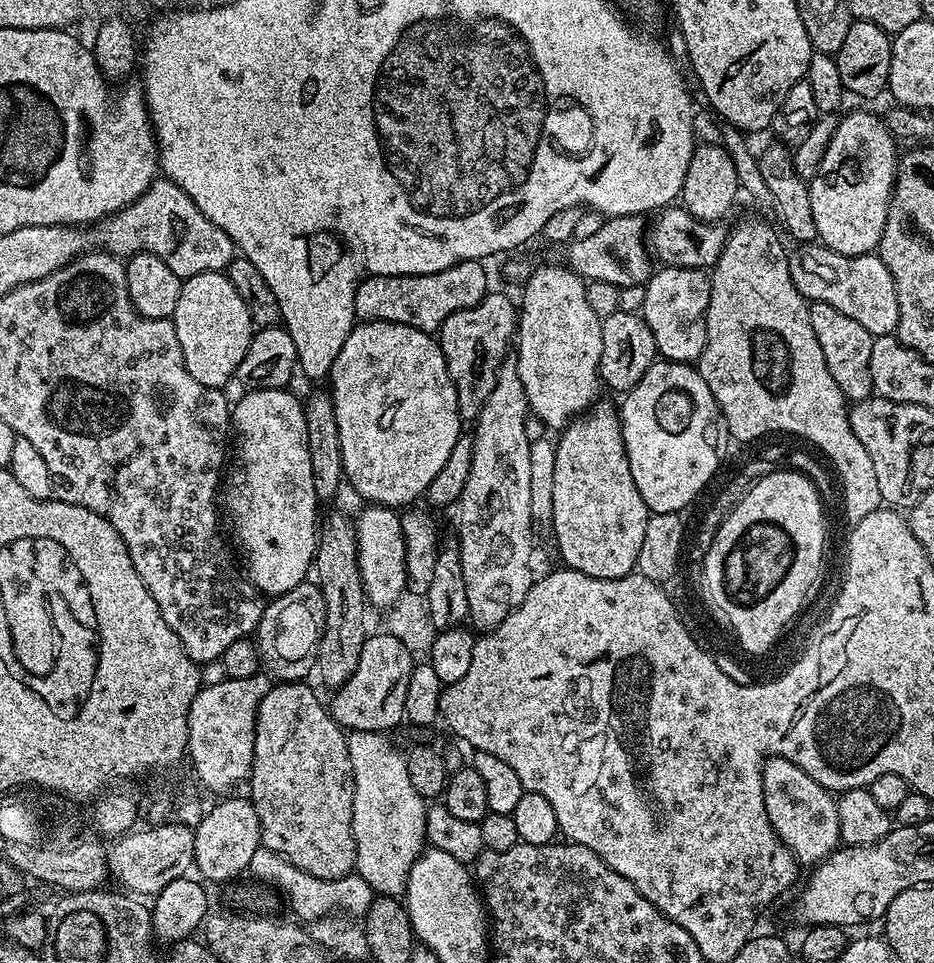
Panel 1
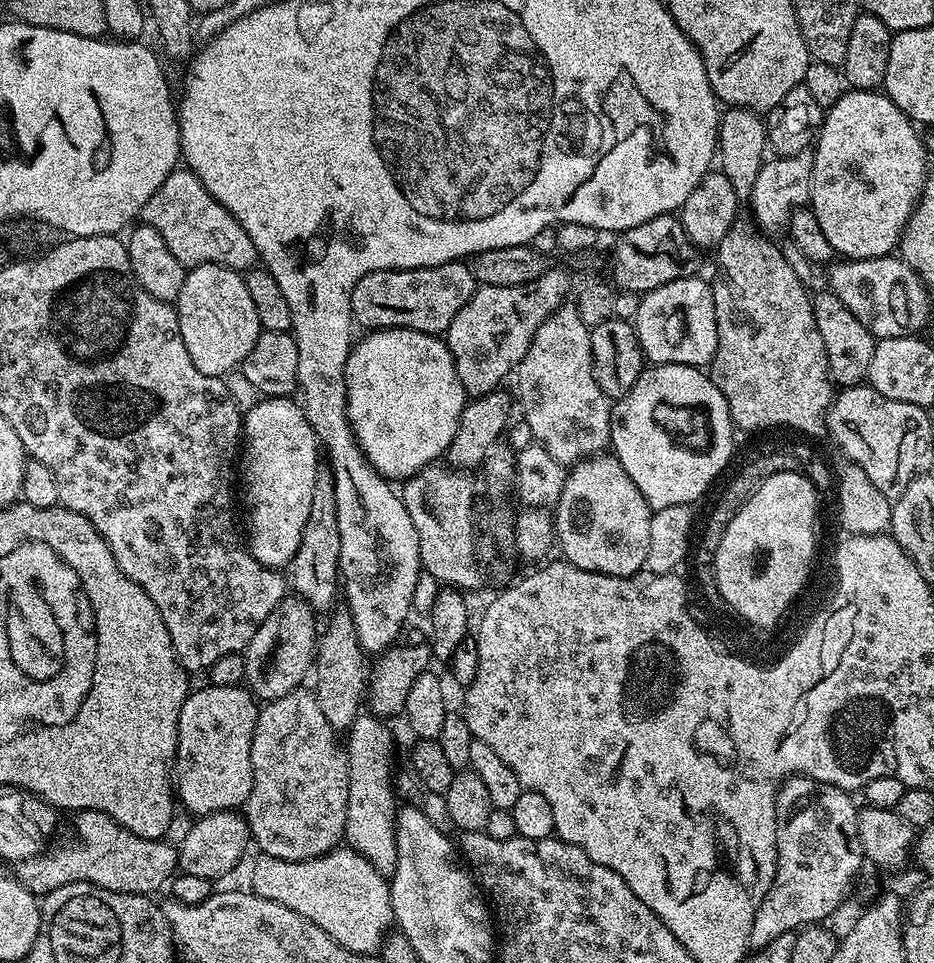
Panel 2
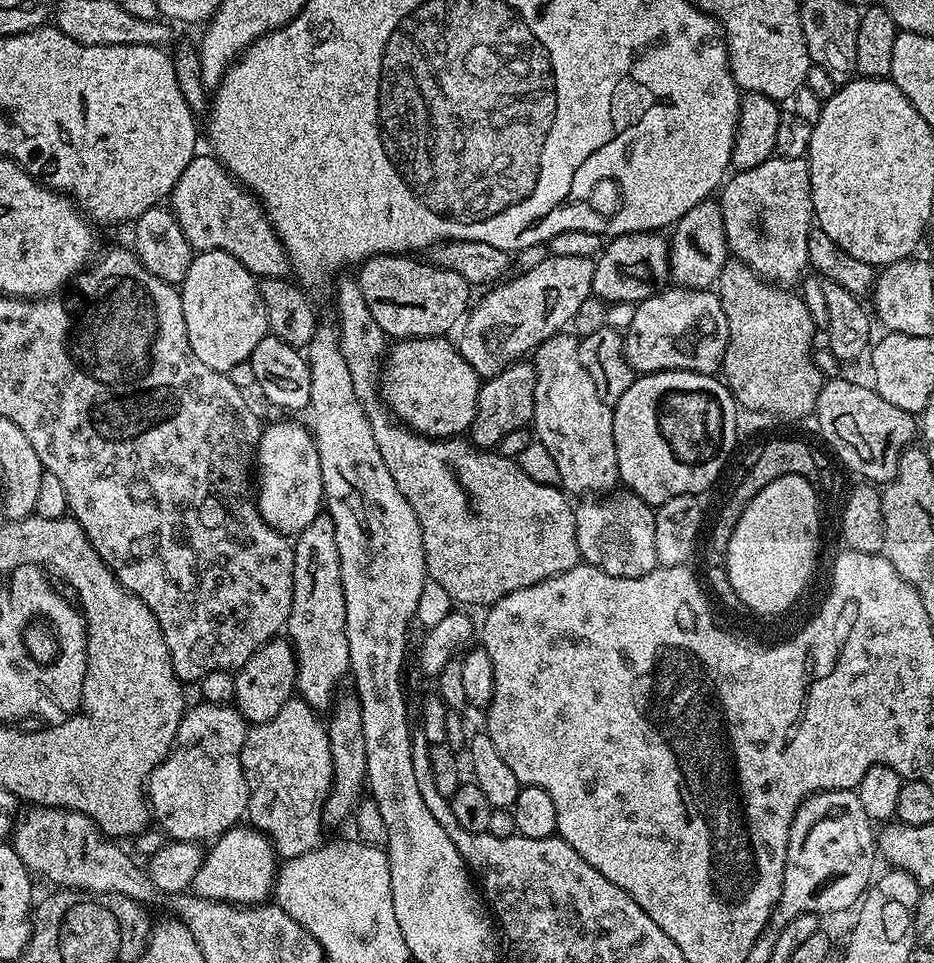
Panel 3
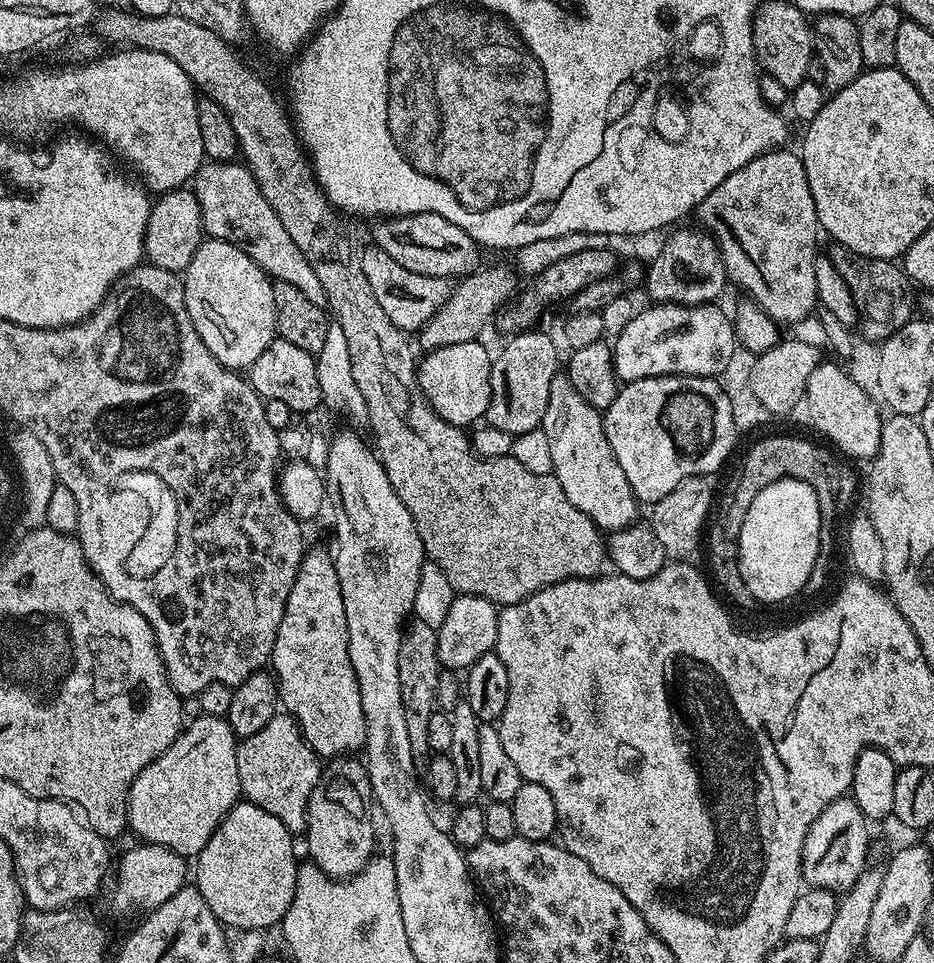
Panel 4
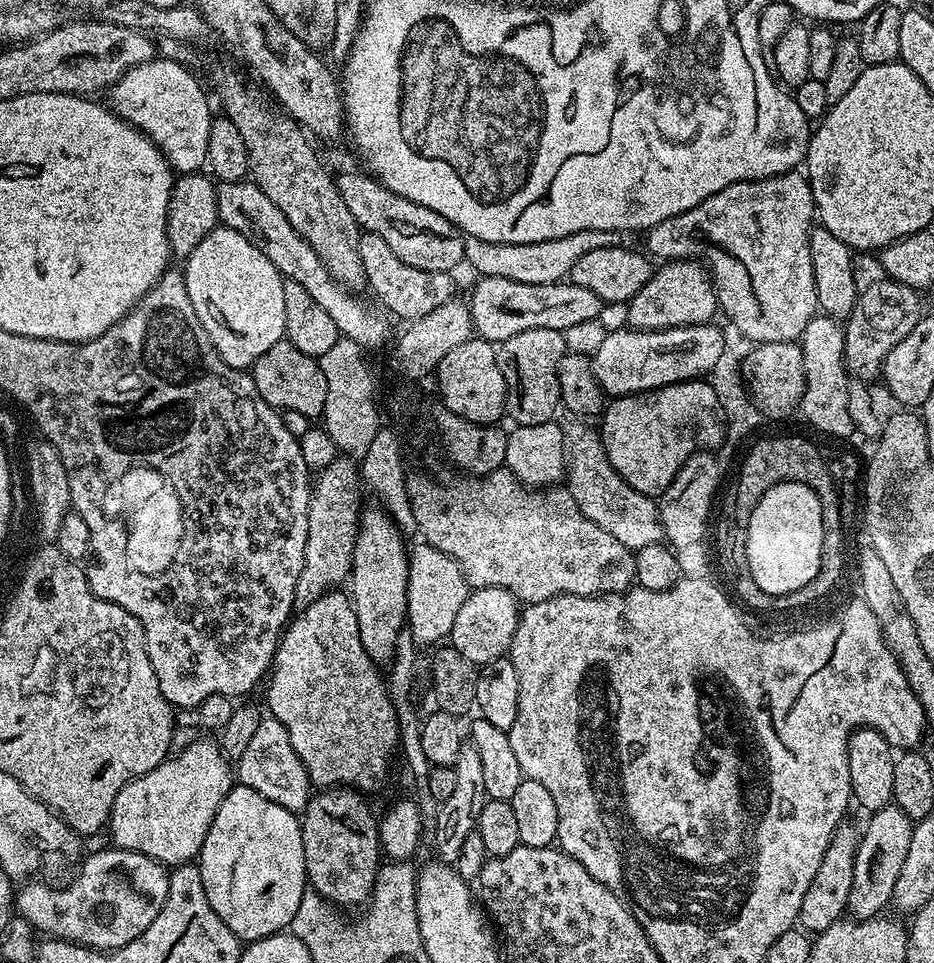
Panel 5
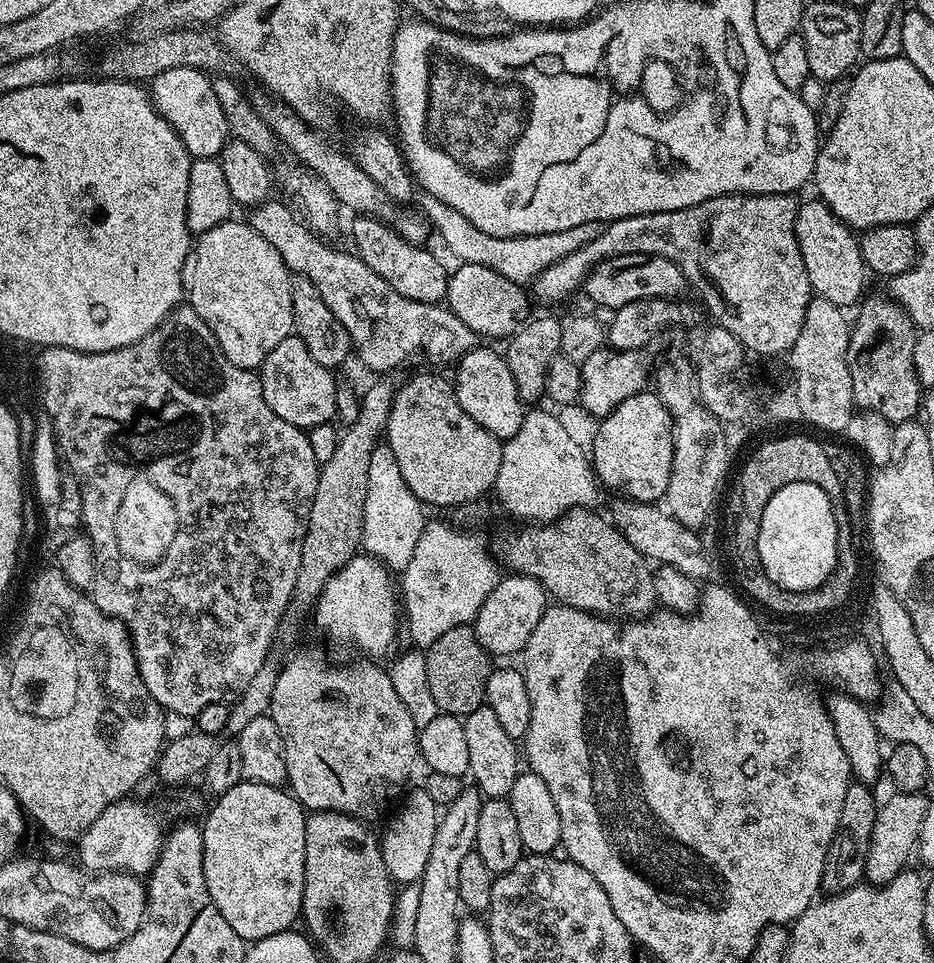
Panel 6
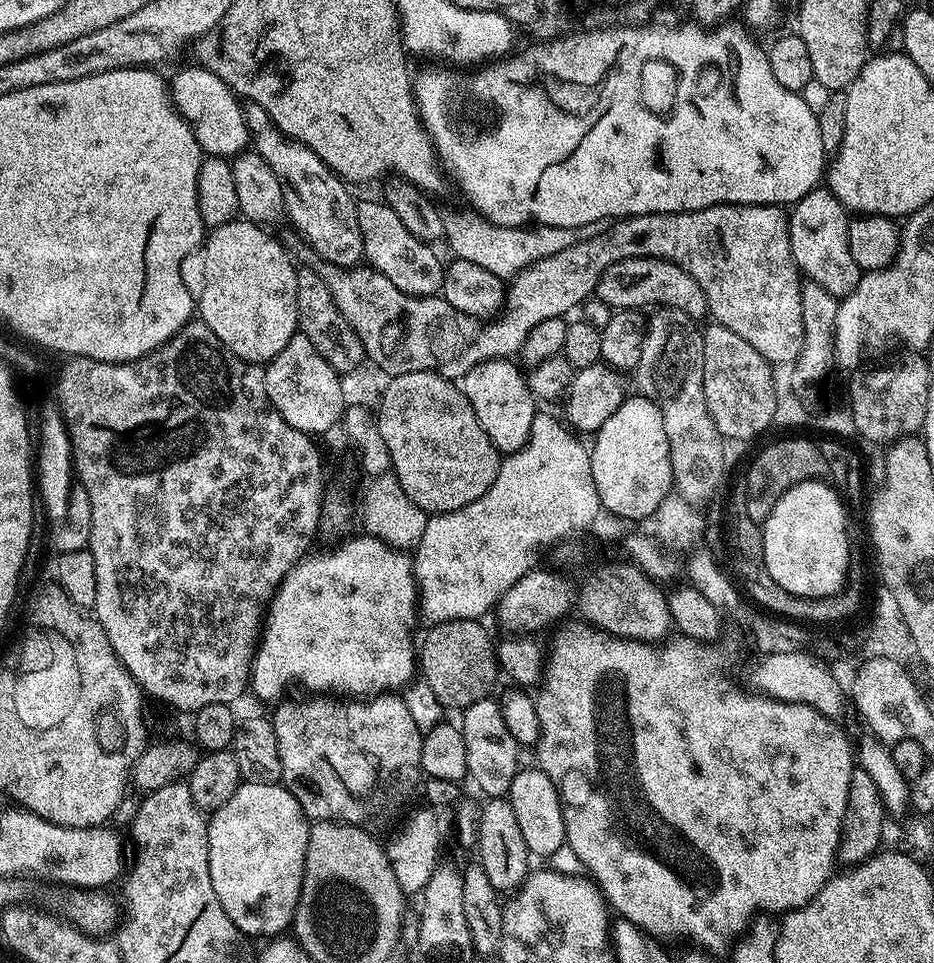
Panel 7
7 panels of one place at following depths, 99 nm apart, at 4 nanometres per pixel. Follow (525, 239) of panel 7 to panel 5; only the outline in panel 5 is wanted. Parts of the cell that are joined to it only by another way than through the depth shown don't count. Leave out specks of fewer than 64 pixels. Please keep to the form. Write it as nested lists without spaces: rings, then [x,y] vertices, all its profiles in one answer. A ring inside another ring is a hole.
[[[578,230],[562,238],[550,238],[546,242],[482,242],[482,238],[467,237],[464,242],[464,258],[467,267],[472,267],[480,276],[510,278],[510,282],[530,282],[531,284],[559,284],[571,273],[574,262],[590,250],[599,248],[619,248],[629,243],[626,232],[614,230]]]

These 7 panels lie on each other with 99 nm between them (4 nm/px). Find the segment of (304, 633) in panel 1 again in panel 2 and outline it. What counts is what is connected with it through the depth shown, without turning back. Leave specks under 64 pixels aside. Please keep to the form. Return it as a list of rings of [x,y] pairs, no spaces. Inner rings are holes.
[[[292,594],[273,610],[270,618],[266,618],[266,622],[262,622],[262,626],[258,626],[254,638],[250,638],[247,648],[242,653],[246,662],[244,684],[248,691],[256,697],[257,701],[277,700],[282,698],[282,694],[290,694],[305,683],[304,675],[307,672],[309,675],[310,669],[313,667],[318,643],[318,626],[316,630],[315,619],[317,620],[317,617],[312,609],[299,596]]]

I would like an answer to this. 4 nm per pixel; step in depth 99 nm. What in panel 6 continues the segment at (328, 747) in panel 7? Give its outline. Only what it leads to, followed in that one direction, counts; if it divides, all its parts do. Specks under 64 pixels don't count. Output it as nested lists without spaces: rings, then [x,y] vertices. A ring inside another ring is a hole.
[[[300,652],[296,657],[285,659],[283,668],[278,674],[274,685],[270,715],[274,726],[278,726],[278,734],[282,734],[282,746],[286,758],[286,781],[296,800],[303,804],[309,813],[341,812],[347,816],[354,816],[361,822],[372,822],[379,812],[389,811],[391,800],[399,801],[405,791],[404,783],[412,772],[412,767],[418,764],[418,729],[406,710],[406,705],[398,698],[397,691],[391,681],[389,673],[380,669],[376,662],[360,662],[364,664],[328,664],[328,660],[320,652]]]

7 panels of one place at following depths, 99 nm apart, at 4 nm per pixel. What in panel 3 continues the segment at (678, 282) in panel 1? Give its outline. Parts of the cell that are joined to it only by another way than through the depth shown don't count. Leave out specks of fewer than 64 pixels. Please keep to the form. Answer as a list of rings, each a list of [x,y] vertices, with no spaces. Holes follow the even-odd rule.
[[[668,286],[636,304],[634,320],[623,338],[633,373],[697,372],[711,376],[721,371],[726,354],[726,314],[715,291]]]

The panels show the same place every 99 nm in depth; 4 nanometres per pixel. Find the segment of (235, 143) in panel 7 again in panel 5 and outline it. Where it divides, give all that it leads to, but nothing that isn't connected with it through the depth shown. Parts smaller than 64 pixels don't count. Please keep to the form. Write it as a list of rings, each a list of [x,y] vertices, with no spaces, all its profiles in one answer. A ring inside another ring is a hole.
[[[157,58],[142,62],[142,66],[134,66],[110,89],[112,111],[126,123],[133,124],[139,132],[147,132],[148,137],[160,148],[160,153],[167,158],[169,166],[180,174],[198,172],[207,165],[206,141],[210,138],[210,122],[214,115],[213,109],[208,109],[208,96],[203,86],[188,71],[181,61]]]

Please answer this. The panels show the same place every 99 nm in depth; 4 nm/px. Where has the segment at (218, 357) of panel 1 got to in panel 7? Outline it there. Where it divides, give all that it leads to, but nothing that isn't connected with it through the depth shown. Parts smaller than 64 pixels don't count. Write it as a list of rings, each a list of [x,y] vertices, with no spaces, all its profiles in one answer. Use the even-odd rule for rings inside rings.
[[[237,218],[211,229],[202,245],[204,289],[198,292],[198,316],[239,360],[267,365],[290,342],[298,330],[296,322],[296,270],[288,252],[271,236],[271,231],[249,220]]]

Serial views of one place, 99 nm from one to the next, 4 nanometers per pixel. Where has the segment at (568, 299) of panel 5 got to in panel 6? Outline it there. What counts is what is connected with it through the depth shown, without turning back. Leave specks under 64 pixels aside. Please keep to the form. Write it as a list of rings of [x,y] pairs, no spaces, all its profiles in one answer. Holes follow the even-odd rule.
[[[457,263],[455,267],[456,269],[451,269],[448,278],[446,306],[454,315],[462,318],[462,322],[466,322],[466,326],[470,326],[470,330],[475,332],[477,337],[508,338],[528,323],[530,296],[525,285],[510,282],[510,278],[502,278],[502,274],[497,274],[486,266]]]

